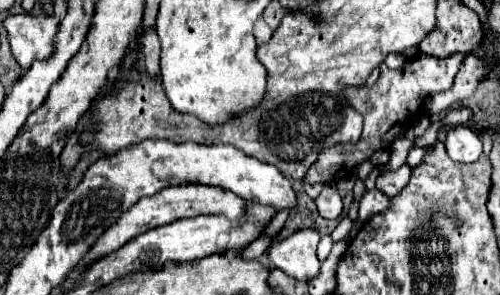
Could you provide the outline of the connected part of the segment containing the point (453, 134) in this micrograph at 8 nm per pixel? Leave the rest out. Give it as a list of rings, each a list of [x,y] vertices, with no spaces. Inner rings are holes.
[[[458,125],[448,129],[444,145],[452,161],[472,163],[482,155],[482,141],[468,125]]]

